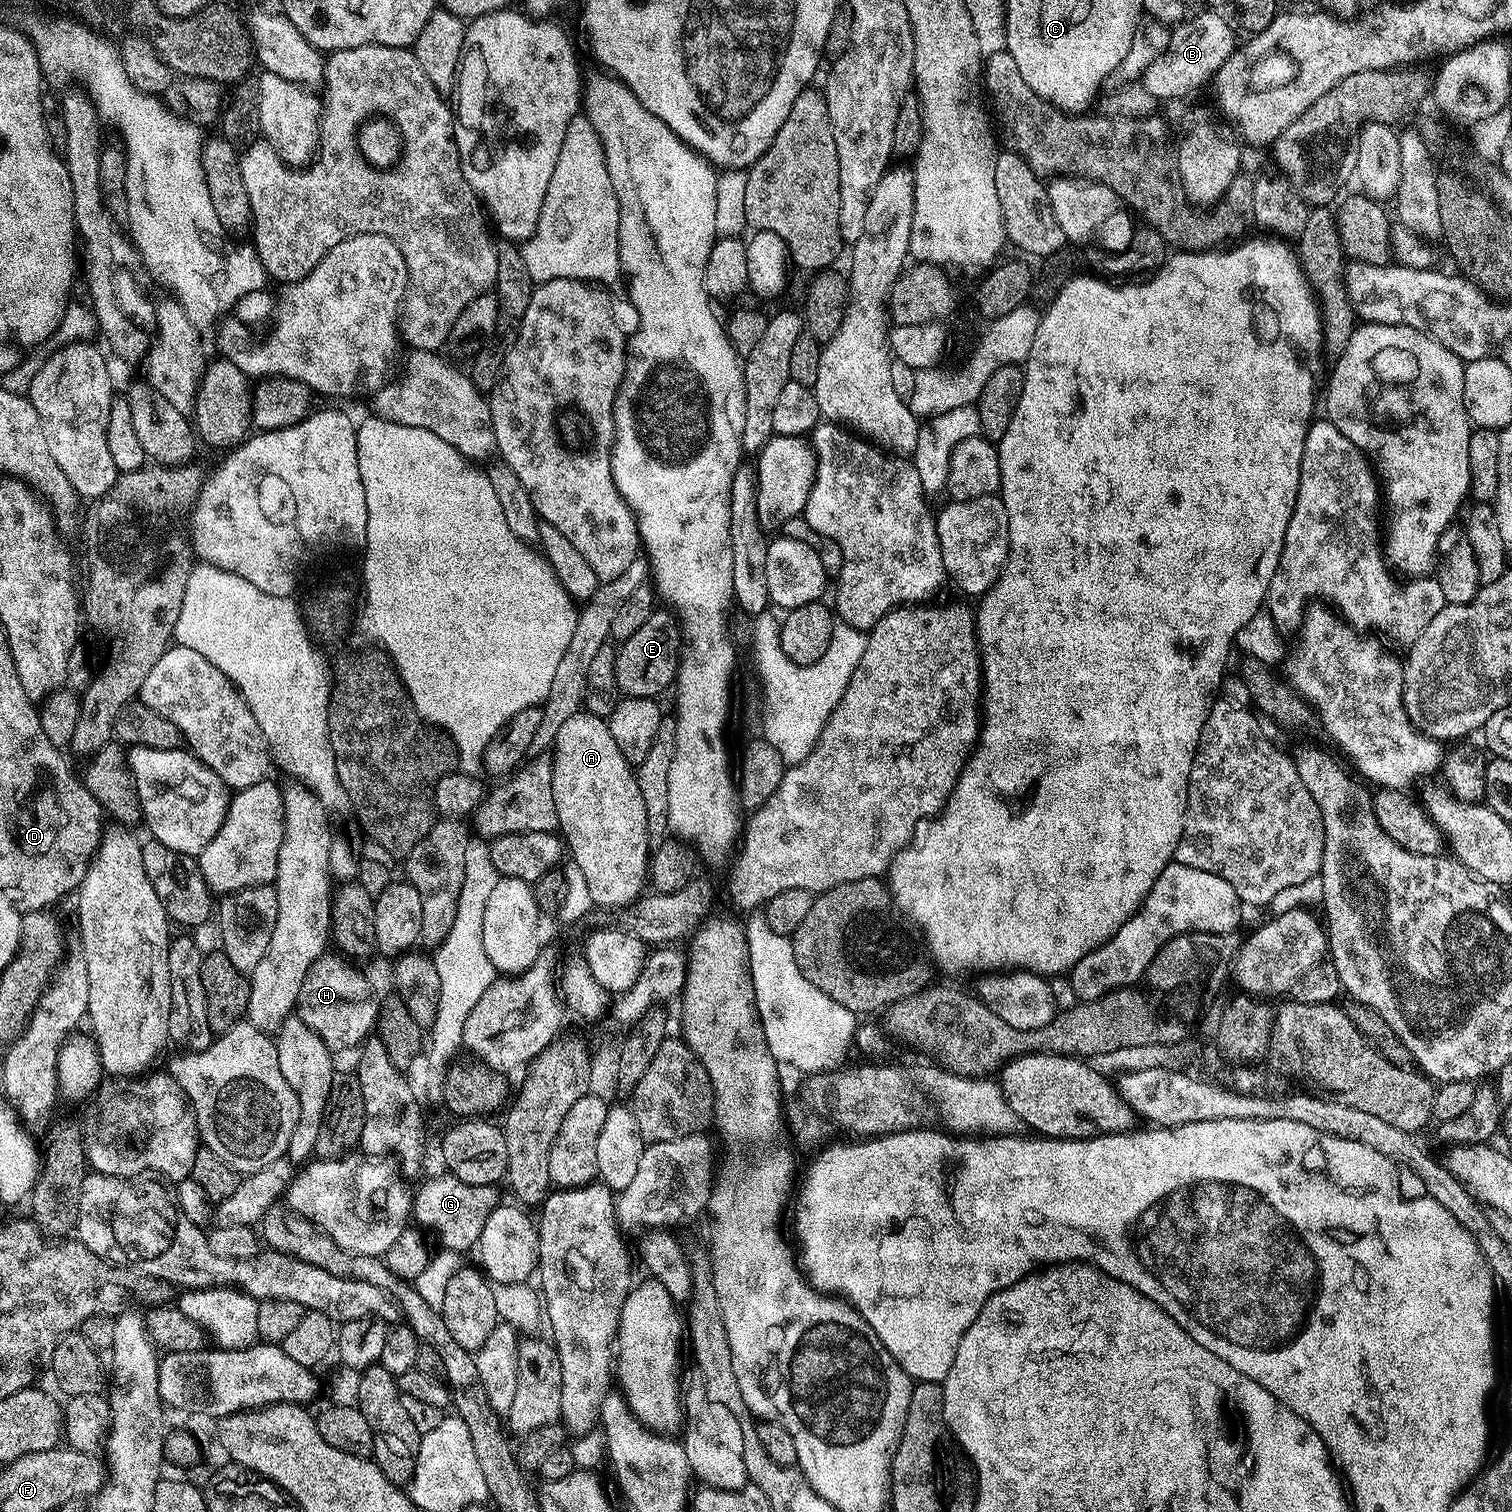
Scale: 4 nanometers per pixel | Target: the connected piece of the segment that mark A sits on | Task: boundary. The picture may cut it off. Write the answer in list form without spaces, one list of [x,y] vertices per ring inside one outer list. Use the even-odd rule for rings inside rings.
[[[587,710],[566,718],[550,749],[550,759],[554,810],[558,810],[558,832],[571,863],[576,864],[586,878],[589,901],[593,905],[602,904],[612,908],[618,904],[631,904],[645,891],[648,880],[650,841],[646,830],[646,808],[642,803],[642,790],[638,790],[633,765],[622,758],[622,750],[618,750],[614,743],[614,734],[610,734],[607,719]]]

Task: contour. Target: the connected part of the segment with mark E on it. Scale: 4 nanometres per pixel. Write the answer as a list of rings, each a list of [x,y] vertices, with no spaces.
[[[657,610],[650,614],[650,618],[646,618],[646,622],[641,626],[635,634],[630,634],[630,638],[626,638],[619,645],[616,653],[616,681],[624,696],[651,696],[659,697],[659,692],[664,692],[673,687],[676,679],[676,667],[680,665],[680,626],[671,611]]]

